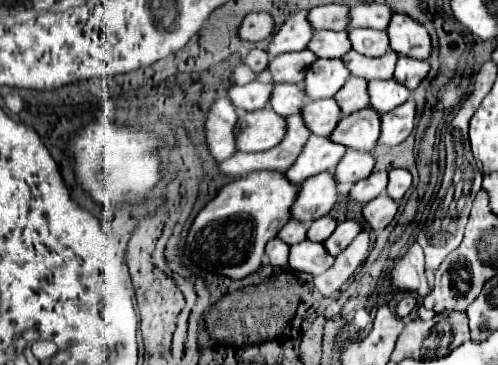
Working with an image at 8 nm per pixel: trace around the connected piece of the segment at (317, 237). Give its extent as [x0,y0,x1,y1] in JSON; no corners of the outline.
[309,215,337,241]

